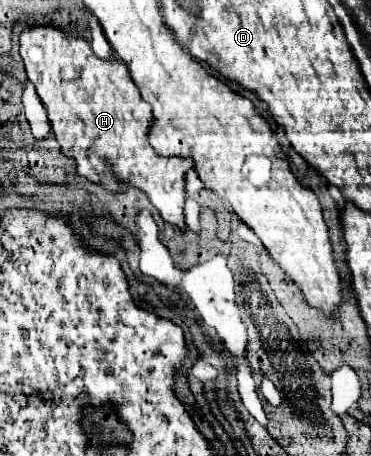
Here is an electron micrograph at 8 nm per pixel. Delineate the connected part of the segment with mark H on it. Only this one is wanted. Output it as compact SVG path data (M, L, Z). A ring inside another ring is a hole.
M27 24L25 30L19 36L21 44L21 58L25 62L27 78L35 86L47 116L51 130L61 146L61 152L65 156L71 156L77 160L77 172L91 182L101 182L101 160L121 174L125 182L131 186L141 188L147 192L151 204L159 210L161 218L169 224L179 226L185 230L185 216L183 216L183 202L185 202L185 172L193 166L193 160L187 156L169 156L163 158L153 152L153 148L147 142L147 128L149 120L153 118L149 104L145 104L137 92L137 86L133 80L129 80L129 72L125 68L125 62L117 56L113 58L99 58L93 50L89 40L85 38L71 38L67 30L53 26L53 24Z

